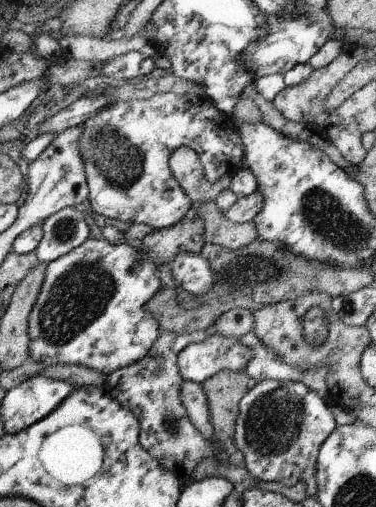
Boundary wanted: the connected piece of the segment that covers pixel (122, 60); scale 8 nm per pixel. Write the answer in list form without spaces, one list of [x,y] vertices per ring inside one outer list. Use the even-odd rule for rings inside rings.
[[[133,51],[110,59],[102,70],[102,76],[119,81],[145,77],[157,67],[156,61],[143,52]]]

